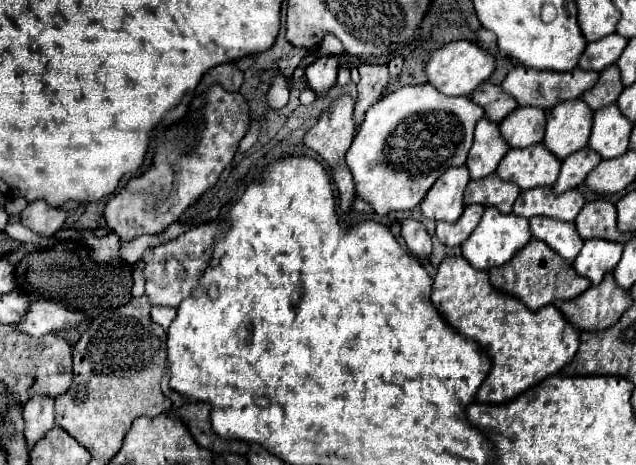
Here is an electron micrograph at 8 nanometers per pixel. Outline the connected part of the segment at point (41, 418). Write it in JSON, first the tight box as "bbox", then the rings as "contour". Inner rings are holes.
{"bbox":[23,396,55,448],"contour":[[[35,396],[35,400],[29,400],[27,408],[23,408],[23,420],[25,440],[29,448],[33,448],[55,426],[53,400],[47,400],[47,396]]]}

